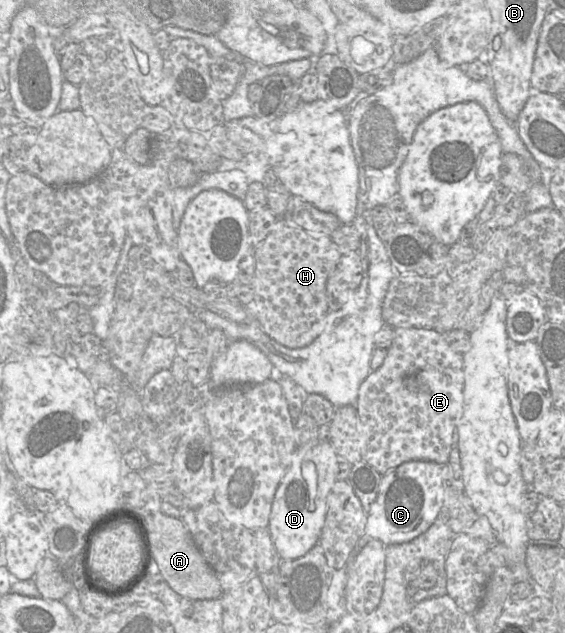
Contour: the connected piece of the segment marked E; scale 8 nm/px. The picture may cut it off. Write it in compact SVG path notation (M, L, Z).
M394 328L392 346L382 365L371 371L362 382L356 400L361 422L362 460L374 467L381 475L402 463L427 460L444 465L452 450L452 439L457 427L462 402L465 401L463 380L463 354L453 351L444 338L445 333L433 329Z

